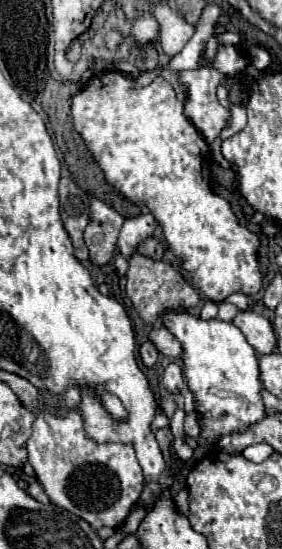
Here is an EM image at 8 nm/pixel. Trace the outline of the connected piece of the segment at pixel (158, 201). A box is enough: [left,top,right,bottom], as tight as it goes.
[72,71,262,303]

